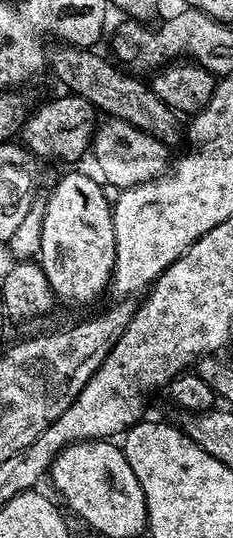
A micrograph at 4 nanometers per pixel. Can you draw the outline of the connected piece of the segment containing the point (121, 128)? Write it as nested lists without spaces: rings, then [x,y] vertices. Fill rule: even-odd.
[[[108,116],[98,122],[93,138],[95,165],[99,168],[98,176],[115,191],[122,191],[160,177],[169,168],[168,146],[164,145],[152,133],[139,130],[119,118]]]

